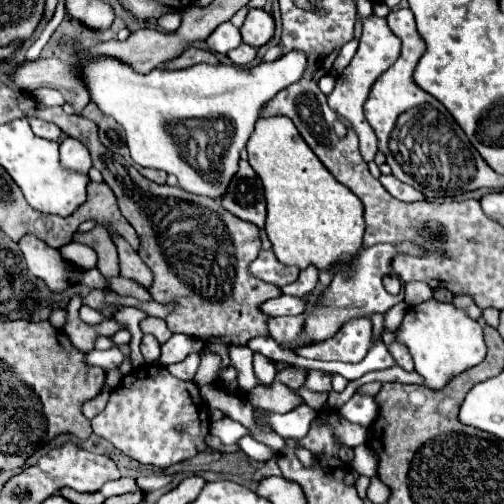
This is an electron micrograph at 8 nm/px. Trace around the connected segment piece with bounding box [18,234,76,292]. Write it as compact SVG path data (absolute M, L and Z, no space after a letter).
M26 234L18 244L24 254L28 270L36 278L44 280L52 292L60 292L70 284L76 284L76 278L72 274L66 274L64 260L56 248L50 248L34 234Z

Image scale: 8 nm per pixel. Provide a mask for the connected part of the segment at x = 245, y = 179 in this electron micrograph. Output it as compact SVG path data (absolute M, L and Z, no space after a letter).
M240 160L240 168L228 184L226 194L220 198L220 204L240 220L264 226L266 202L262 182L246 160Z

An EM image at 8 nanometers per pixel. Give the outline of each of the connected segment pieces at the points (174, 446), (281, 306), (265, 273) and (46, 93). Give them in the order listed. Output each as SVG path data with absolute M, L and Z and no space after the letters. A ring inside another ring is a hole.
M144 364L134 368L132 374L110 392L106 410L92 420L92 426L94 434L106 438L140 464L168 468L170 464L178 464L204 450L210 418L194 382L174 378L160 364ZM176 426L182 426L184 430L176 432Z
M278 296L278 298L266 300L260 310L266 316L292 316L304 310L304 302L302 298L296 298L296 296Z
M268 248L268 250L260 250L258 258L254 262L250 262L250 274L264 282L274 284L274 286L284 286L284 284L294 282L298 278L300 270L296 266L280 264L280 260L274 256L272 248Z
M38 88L32 92L32 98L42 104L42 106L62 106L64 98L58 90L50 90L50 88Z

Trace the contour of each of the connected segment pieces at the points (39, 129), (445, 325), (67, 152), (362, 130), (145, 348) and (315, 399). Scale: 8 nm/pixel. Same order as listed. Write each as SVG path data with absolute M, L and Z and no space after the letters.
M30 118L30 126L36 135L51 141L58 141L62 131L58 126L38 118Z
M434 298L408 308L400 328L396 330L396 342L408 346L416 372L424 376L424 386L432 390L442 388L452 376L480 364L486 356L486 344L478 322L456 310L454 304L438 302Z
M66 138L60 142L60 164L66 170L74 170L80 174L88 174L92 166L88 150L82 144L78 144L78 140L74 138Z
M370 16L370 18L362 20L362 26L364 26L364 30L362 30L362 36L360 36L360 46L358 46L352 62L342 70L342 74L336 76L336 86L334 86L332 94L328 96L328 104L338 116L350 120L350 128L358 134L360 154L362 154L364 162L372 162L378 148L376 148L376 134L374 134L374 130L370 128L370 124L368 124L368 120L364 116L364 102L368 100L368 92L370 92L372 84L376 82L376 78L382 72L386 72L398 60L400 50L402 50L402 42L388 28L384 18Z
M146 334L146 336L142 338L142 346L140 346L140 350L142 350L146 362L154 362L154 360L158 360L160 354L162 354L160 344L158 344L158 340L156 340L152 334Z
M304 386L300 387L298 391L303 401L316 411L320 410L328 399L328 393L312 392Z

